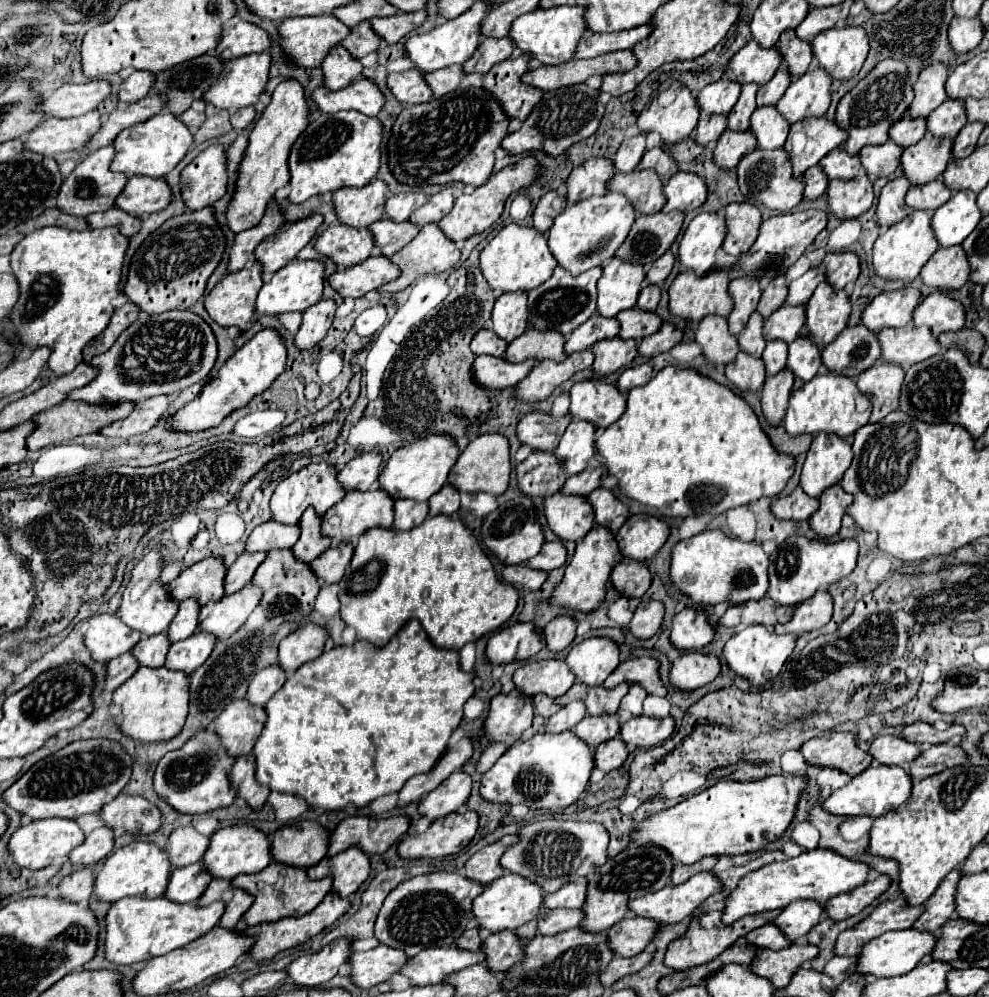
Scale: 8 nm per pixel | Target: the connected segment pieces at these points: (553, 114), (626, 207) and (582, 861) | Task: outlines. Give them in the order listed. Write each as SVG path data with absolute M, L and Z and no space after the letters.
M574 84L550 90L544 92L542 100L534 106L532 114L524 120L522 128L518 132L508 134L502 140L502 148L506 148L512 154L546 150L550 156L558 156L564 150L568 150L568 146L572 146L574 142L592 136L598 130L602 118L604 118L604 104L600 102L600 90L592 90L586 84Z
M608 192L604 196L592 196L566 208L554 220L554 226L548 232L548 248L558 264L562 264L570 274L578 276L594 266L602 266L614 256L618 246L628 236L634 218L634 208L626 198L622 198L622 194Z
M534 820L520 830L520 842L504 852L500 864L514 874L526 876L538 882L544 892L556 892L576 876L586 876L600 868L608 856L610 834L602 824L596 822L572 822L572 820Z

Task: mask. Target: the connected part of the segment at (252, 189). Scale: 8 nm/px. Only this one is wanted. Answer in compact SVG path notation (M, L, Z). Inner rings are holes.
M294 78L282 80L272 94L272 102L266 106L264 114L260 116L254 130L250 132L250 142L248 142L244 160L240 162L236 194L226 212L228 226L234 232L242 232L256 226L260 218L264 216L266 204L274 196L274 192L288 184L290 170L286 166L286 158L290 156L290 146L296 142L302 130L306 130L306 126L310 124L308 118L310 118L310 104L306 100L304 86Z

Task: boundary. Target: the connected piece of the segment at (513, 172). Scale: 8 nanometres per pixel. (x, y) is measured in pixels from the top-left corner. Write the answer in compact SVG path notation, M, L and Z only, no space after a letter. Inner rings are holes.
M526 156L520 162L502 168L500 172L492 174L490 180L486 184L478 186L474 192L458 196L456 204L454 204L454 210L438 222L440 230L454 242L460 242L460 240L466 240L474 234L484 232L486 228L490 228L500 218L500 214L504 210L504 204L506 204L506 198L514 192L520 192L520 190L526 190L528 186L532 186L532 182L536 182L542 176L542 172L544 172L544 168L534 156Z

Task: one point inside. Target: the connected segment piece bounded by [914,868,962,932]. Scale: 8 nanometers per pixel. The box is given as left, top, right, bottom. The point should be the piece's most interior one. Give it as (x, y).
(940, 908)

